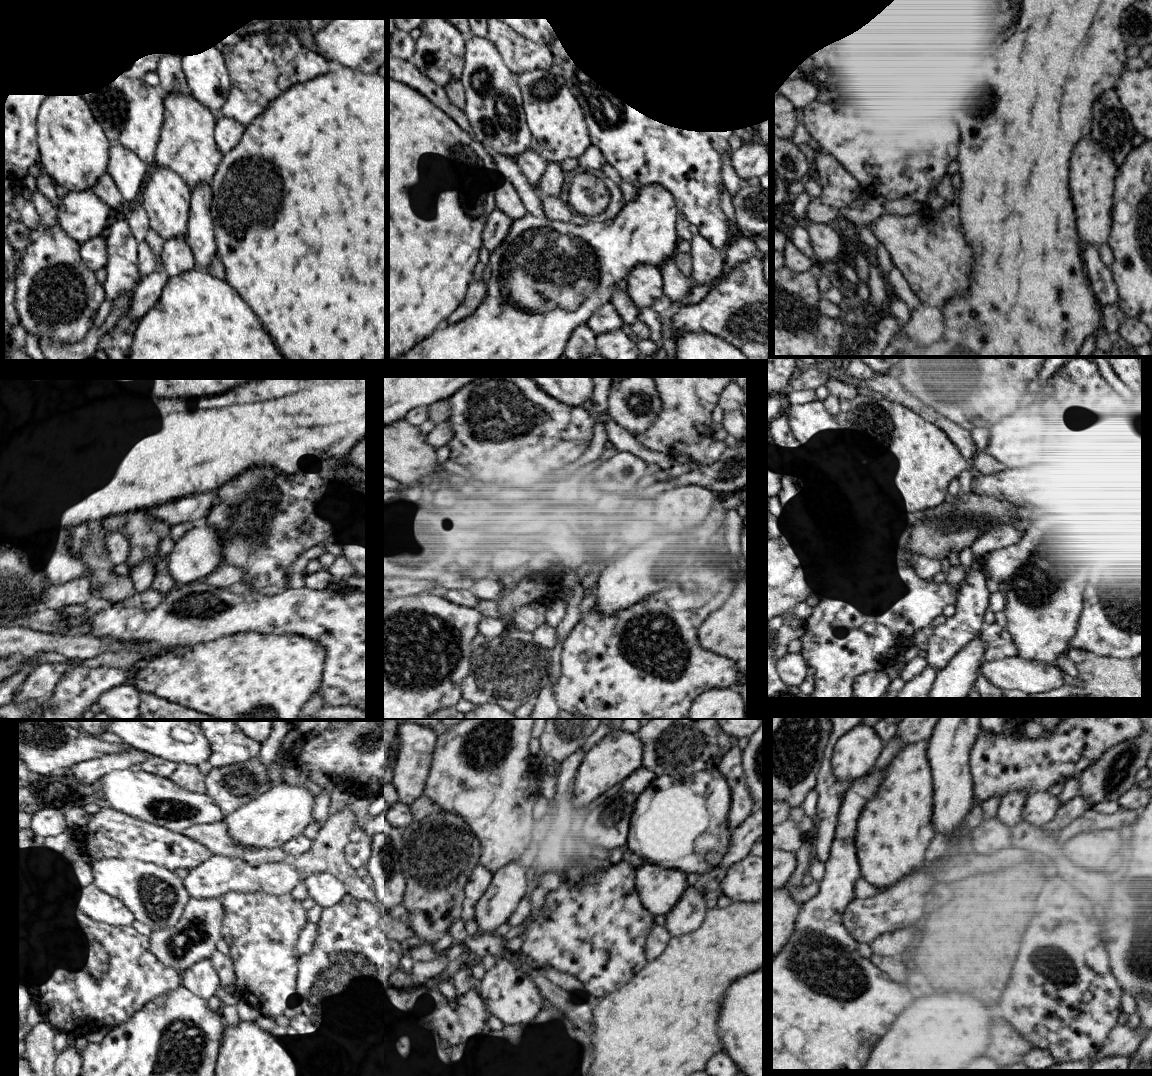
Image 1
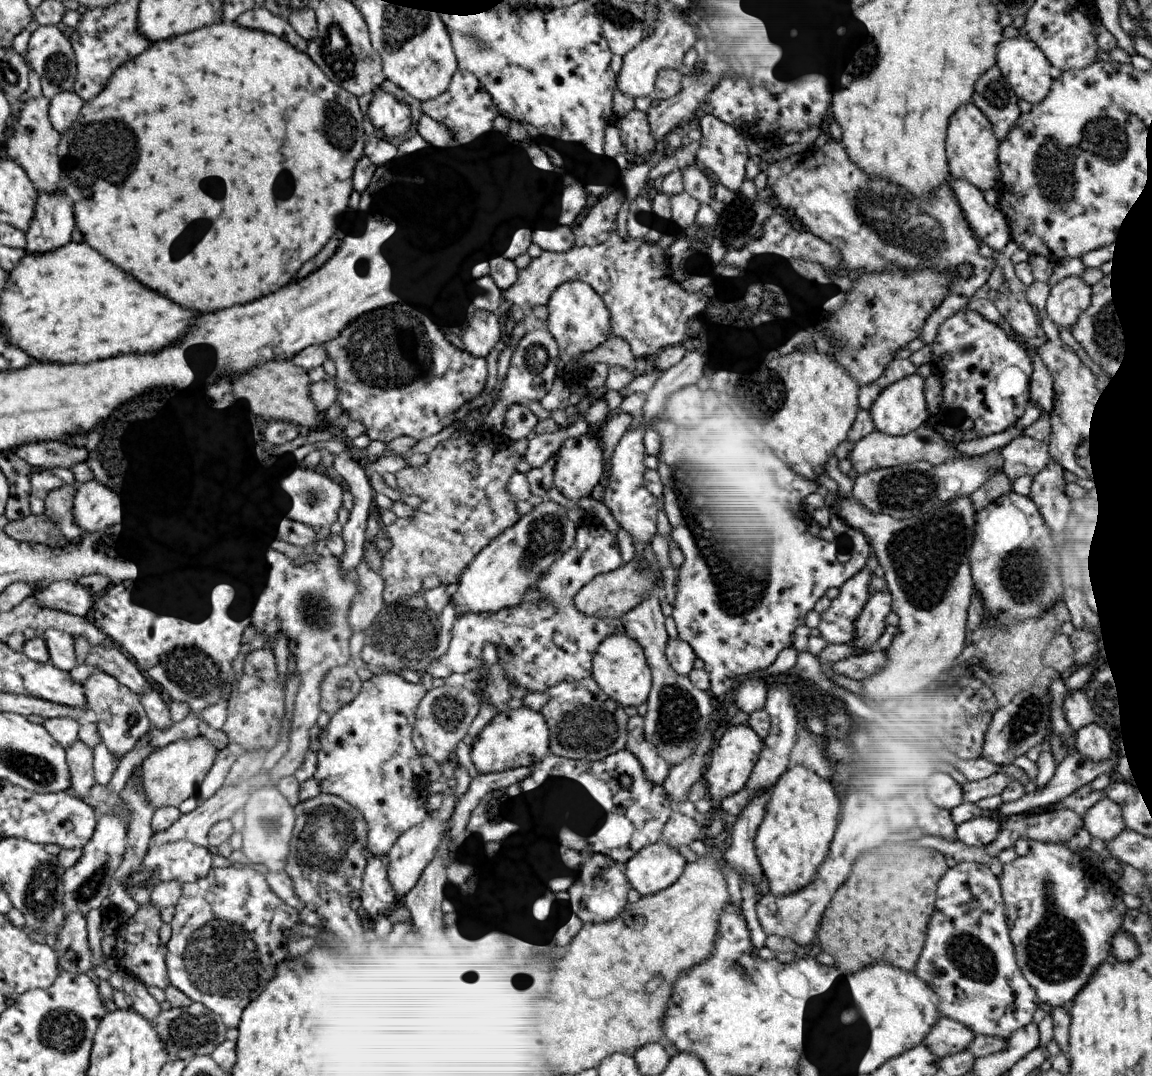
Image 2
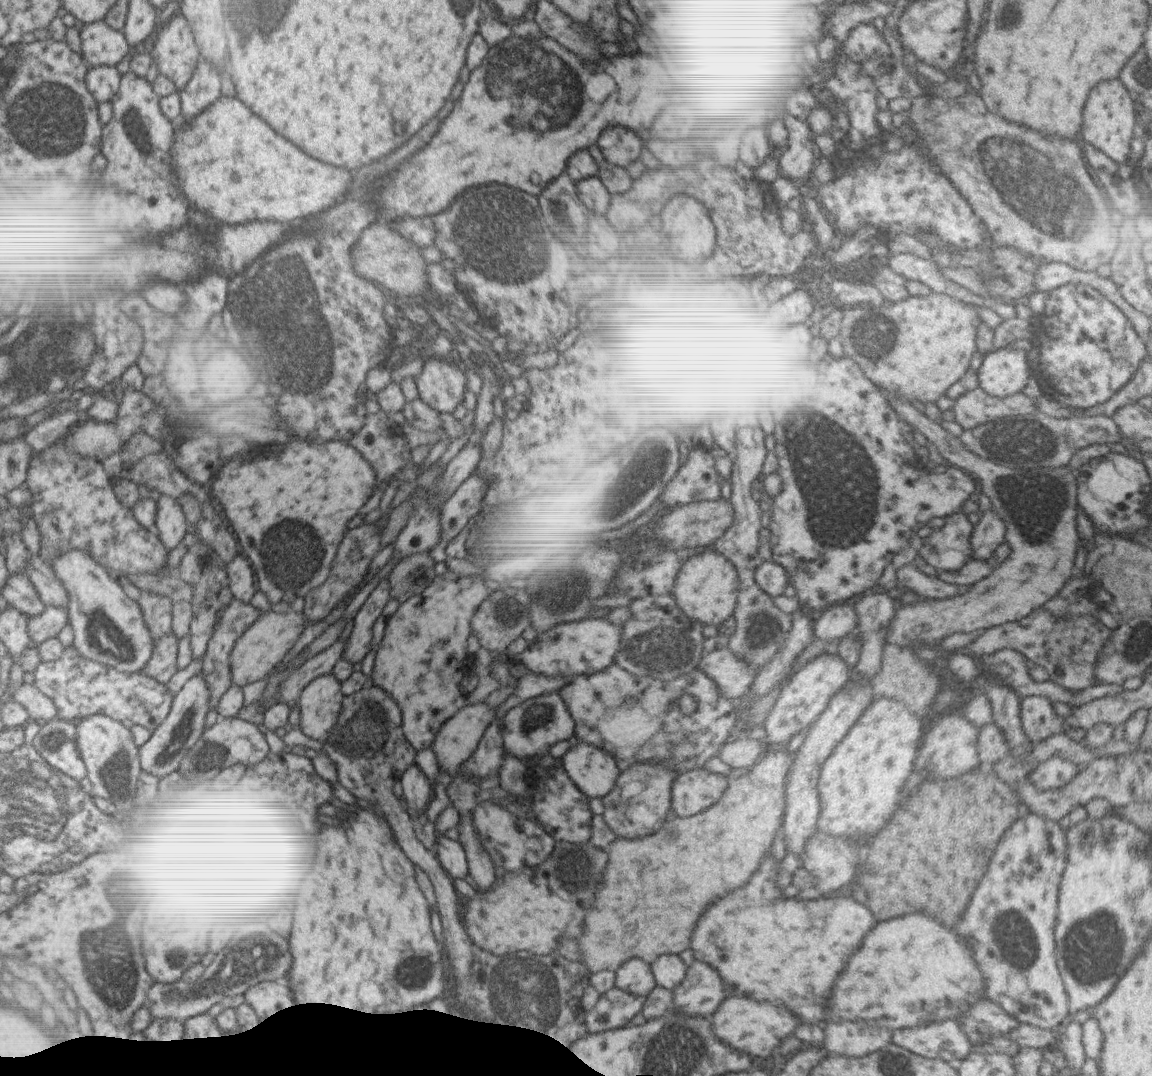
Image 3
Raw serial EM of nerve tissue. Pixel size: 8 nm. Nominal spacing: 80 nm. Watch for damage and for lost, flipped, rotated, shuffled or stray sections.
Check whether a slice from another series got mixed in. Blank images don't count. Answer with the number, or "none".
none

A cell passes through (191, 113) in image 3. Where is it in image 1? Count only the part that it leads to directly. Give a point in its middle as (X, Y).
(201, 239)

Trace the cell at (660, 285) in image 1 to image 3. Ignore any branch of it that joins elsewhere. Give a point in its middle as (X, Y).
(620, 145)

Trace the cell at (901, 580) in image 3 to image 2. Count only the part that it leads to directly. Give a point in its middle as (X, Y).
(858, 668)

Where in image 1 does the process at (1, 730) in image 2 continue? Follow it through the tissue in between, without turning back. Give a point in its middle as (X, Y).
(144, 797)

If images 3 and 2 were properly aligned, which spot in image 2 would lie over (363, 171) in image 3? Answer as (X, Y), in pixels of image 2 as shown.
(240, 308)

